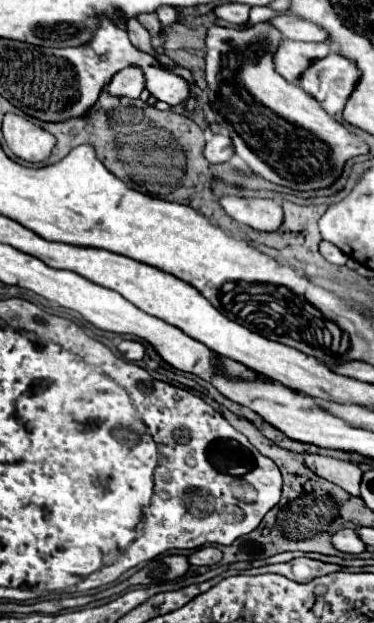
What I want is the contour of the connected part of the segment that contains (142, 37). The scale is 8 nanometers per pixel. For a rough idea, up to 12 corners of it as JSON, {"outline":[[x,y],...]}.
{"outline":[[135,18],[127,23],[131,43],[153,53],[149,32]]}

